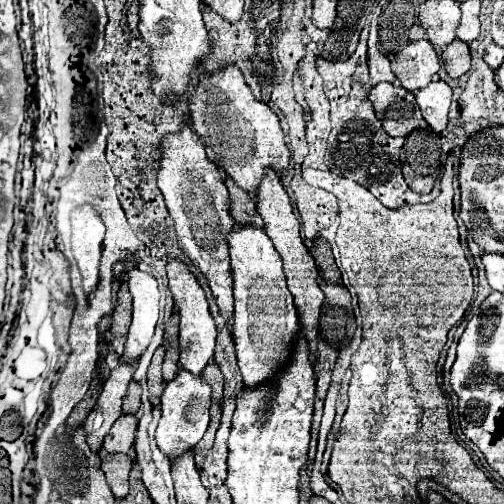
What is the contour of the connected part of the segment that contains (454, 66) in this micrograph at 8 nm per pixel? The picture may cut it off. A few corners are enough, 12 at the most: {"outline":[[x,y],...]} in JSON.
{"outline":[[452,41],[442,51],[442,63],[452,79],[470,69],[470,49]]}

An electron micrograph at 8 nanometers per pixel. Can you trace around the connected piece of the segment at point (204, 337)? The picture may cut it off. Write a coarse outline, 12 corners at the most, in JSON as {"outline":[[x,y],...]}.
{"outline":[[168,257],[180,311],[180,365],[200,375],[214,355],[216,325],[186,263]]}

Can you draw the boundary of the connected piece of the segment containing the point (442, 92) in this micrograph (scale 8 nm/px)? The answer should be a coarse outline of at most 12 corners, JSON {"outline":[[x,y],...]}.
{"outline":[[432,81],[414,97],[430,131],[444,131],[450,85]]}

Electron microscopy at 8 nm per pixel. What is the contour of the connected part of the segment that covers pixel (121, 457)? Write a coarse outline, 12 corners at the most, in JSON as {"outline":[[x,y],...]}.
{"outline":[[126,453],[102,459],[106,481],[116,499],[128,495],[132,459]]}

